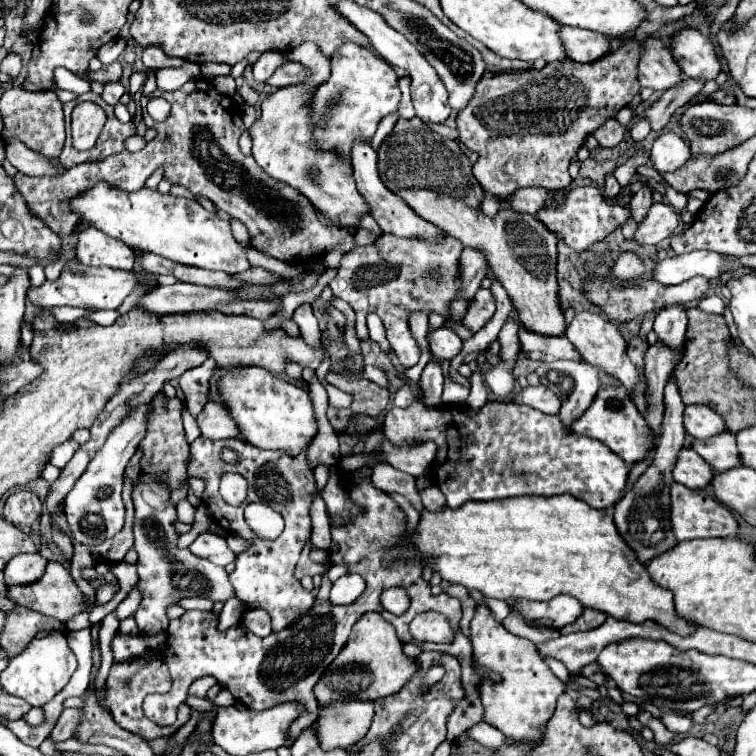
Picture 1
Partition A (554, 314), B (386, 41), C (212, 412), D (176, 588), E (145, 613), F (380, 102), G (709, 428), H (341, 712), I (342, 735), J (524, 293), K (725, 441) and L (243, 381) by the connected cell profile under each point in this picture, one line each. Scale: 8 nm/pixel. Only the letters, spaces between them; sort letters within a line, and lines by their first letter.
A J
B
C
D E
F
G
H I
K
L

